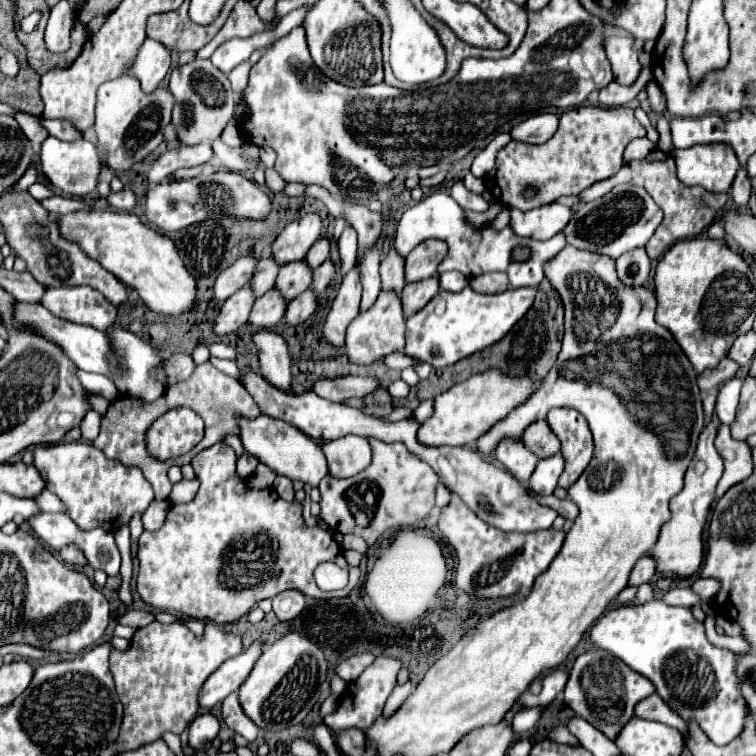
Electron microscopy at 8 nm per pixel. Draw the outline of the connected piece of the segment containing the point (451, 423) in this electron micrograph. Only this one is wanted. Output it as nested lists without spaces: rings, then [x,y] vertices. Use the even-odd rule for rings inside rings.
[[[487,370],[439,394],[433,402],[433,416],[419,424],[417,442],[423,446],[471,446],[493,424],[503,420],[513,408],[525,402],[535,390],[531,378],[507,376],[501,370]]]

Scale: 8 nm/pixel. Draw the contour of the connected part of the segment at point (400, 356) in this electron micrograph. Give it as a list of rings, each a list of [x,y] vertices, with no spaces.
[[[395,352],[395,354],[389,354],[383,358],[383,364],[387,368],[393,368],[393,370],[403,370],[403,368],[409,368],[413,366],[417,360],[415,358],[409,358],[405,352]]]

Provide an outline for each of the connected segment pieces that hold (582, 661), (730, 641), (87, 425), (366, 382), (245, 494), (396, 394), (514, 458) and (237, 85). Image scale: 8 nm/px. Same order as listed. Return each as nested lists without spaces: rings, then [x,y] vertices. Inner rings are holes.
[[[591,650],[577,658],[563,696],[579,718],[585,718],[607,738],[615,740],[617,734],[623,730],[625,722],[633,718],[635,704],[653,692],[655,688],[651,686],[651,682],[645,676],[629,670],[625,662],[621,662],[613,654],[607,654],[605,650]]]
[[[705,618],[705,630],[707,630],[707,638],[717,644],[717,646],[723,646],[723,648],[729,648],[731,652],[735,654],[749,654],[751,652],[751,646],[749,642],[745,642],[743,638],[731,638],[731,636],[725,636],[725,634],[717,634],[715,632],[715,620],[713,618]]]
[[[89,410],[85,414],[85,418],[79,424],[81,434],[83,434],[83,440],[93,442],[97,438],[97,434],[99,434],[99,422],[101,422],[101,414],[97,414],[95,410]]]
[[[345,376],[335,380],[317,380],[315,392],[325,400],[345,402],[349,398],[363,398],[379,388],[379,378],[375,376]]]
[[[217,442],[211,448],[193,458],[193,468],[201,488],[197,496],[187,504],[173,504],[167,512],[167,520],[157,532],[143,532],[137,542],[139,574],[137,592],[141,598],[159,610],[185,614],[197,620],[209,620],[217,624],[229,624],[245,616],[257,602],[273,598],[285,590],[299,590],[305,596],[329,600],[347,596],[359,584],[359,568],[349,568],[341,548],[333,540],[333,534],[321,528],[309,528],[303,520],[303,506],[297,502],[285,502],[273,488],[255,490],[235,474],[237,456],[231,446]],[[321,562],[335,562],[349,570],[349,584],[337,592],[323,592],[313,580],[313,572]]]
[[[403,380],[391,382],[387,390],[389,390],[389,394],[391,394],[393,398],[407,398],[407,394],[409,394],[409,386],[407,386]]]
[[[513,440],[501,442],[495,450],[495,456],[507,468],[507,472],[523,484],[531,478],[537,464],[535,454],[531,454],[523,442],[513,442]]]
[[[243,62],[233,72],[229,72],[229,80],[231,80],[231,86],[233,86],[235,94],[241,94],[245,84],[249,82],[249,70],[251,70],[251,64]]]

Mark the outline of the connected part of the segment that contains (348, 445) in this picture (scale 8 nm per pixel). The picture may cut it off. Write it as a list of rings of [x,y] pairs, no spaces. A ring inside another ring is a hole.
[[[347,434],[337,440],[329,440],[321,446],[329,474],[333,478],[349,478],[365,470],[371,462],[371,446],[363,436]]]

